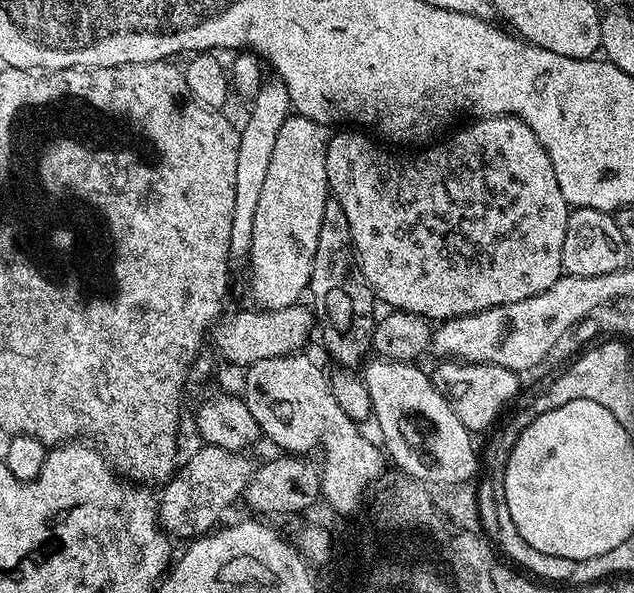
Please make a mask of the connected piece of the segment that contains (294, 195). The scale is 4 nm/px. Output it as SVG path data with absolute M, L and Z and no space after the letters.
M297 113L284 121L272 149L272 162L268 165L268 174L260 192L260 202L256 205L256 221L252 221L252 245L248 256L250 263L250 291L259 308L275 311L293 307L298 299L307 294L312 273L313 258L316 257L317 237L320 234L324 209L331 194L326 168L327 136L322 136L323 128L308 117Z

